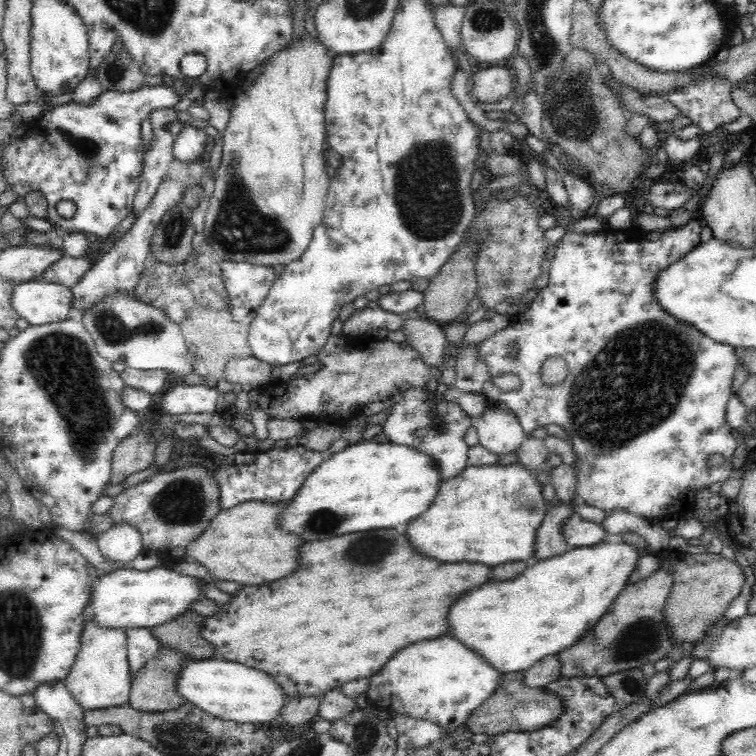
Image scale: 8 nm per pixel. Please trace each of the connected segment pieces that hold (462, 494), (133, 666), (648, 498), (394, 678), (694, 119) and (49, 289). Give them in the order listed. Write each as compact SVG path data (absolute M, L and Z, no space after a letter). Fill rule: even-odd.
M518 462L504 466L467 466L458 476L441 480L433 504L404 526L403 532L414 536L414 544L418 544L422 552L438 556L438 560L482 560L482 564L488 564L492 569L516 560L533 563L534 536L550 506L551 504L542 500L540 482Z
M127 628L126 653L128 653L128 667L130 667L130 682L148 659L154 657L154 651L159 647L157 639L147 628Z
M689 221L689 223L681 227L680 230L674 230L674 232L656 231L652 232L652 234L636 234L636 236L630 236L630 234L622 234L622 231L618 231L618 234L610 234L610 236L604 236L604 234L586 234L586 236L580 236L580 234L574 234L574 231L569 230L568 234L565 234L562 240L560 240L560 242L558 243L558 250L556 250L556 254L554 254L554 258L552 258L552 266L549 266L550 272L548 272L548 274L550 274L550 284L541 289L536 298L534 298L534 300L531 300L530 309L528 309L528 312L524 312L524 316L518 316L518 320L516 320L516 322L512 322L512 324L510 323L505 329L496 331L490 337L482 340L477 346L474 346L476 347L476 353L478 353L479 355L479 360L486 364L491 379L504 376L507 373L514 373L514 375L516 375L522 381L522 386L520 386L518 390L510 390L510 392L502 392L502 390L496 388L493 383L487 382L483 385L483 390L481 393L486 396L487 399L492 399L492 401L496 401L501 404L504 409L514 412L520 422L521 428L524 430L524 433L526 435L530 435L537 427L543 427L544 425L548 424L555 424L556 426L560 426L560 428L564 429L566 435L568 435L568 437L570 438L570 442L572 443L571 448L573 450L573 453L575 454L573 469L577 482L578 501L581 501L584 504L588 504L589 506L594 506L595 508L600 508L604 512L605 516L612 514L618 509L619 511L626 511L627 513L641 516L642 518L650 521L660 521L662 520L662 517L665 517L667 518L667 523L672 524L676 520L678 520L678 518L682 518L682 516L684 516L686 512L695 509L696 497L699 491L702 491L703 488L708 489L713 484L716 484L716 482L724 482L725 480L728 480L728 478L730 478L730 473L733 471L732 467L728 465L728 461L720 465L710 465L709 462L712 456L720 456L720 458L730 458L732 454L734 454L734 450L736 450L737 442L735 440L735 431L727 425L727 421L725 420L727 404L732 396L731 385L733 382L733 376L738 368L736 349L728 344L720 344L718 343L718 341L710 340L710 337L702 335L702 333L698 331L698 329L694 329L692 325L684 323L684 321L678 321L678 319L674 319L674 316L670 315L670 313L662 311L662 307L658 305L657 300L654 299L653 296L654 282L656 281L657 276L660 275L660 272L662 272L664 268L670 266L670 264L672 264L673 262L676 262L676 260L681 259L682 256L686 256L686 254L688 254L688 252L690 252L692 248L696 248L696 246L699 245L698 236L700 236L700 228L702 228L702 226L698 224L697 221ZM554 356L560 356L560 358L566 361L566 367L568 368L568 375L566 376L566 379L556 385L546 385L540 383L542 364L544 364L544 361L548 360L548 358L552 358Z
M455 638L424 640L402 648L390 664L368 676L366 700L378 710L404 715L416 720L436 722L447 732L463 726L466 718L498 687L502 674L486 663L478 652L466 648Z
M702 76L702 79L694 80L693 84L686 84L684 88L668 93L665 99L678 107L678 112L687 116L690 124L694 124L700 134L712 134L719 126L734 122L743 114L730 97L730 90L734 85L728 79L718 79L718 76Z
M42 280L16 283L10 294L10 307L30 325L67 319L71 302L70 287Z

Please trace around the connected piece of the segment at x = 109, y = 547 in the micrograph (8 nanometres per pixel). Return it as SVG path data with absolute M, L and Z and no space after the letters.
M128 524L110 527L95 541L100 555L112 563L128 566L142 553L140 533L136 527Z

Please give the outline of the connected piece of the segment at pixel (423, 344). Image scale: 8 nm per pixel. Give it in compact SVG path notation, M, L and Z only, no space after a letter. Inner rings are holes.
M406 317L403 332L406 335L410 347L418 352L419 357L422 357L423 362L425 362L429 369L432 367L442 372L447 343L443 327L434 321L430 321L430 319L422 319L421 317L418 319L410 319Z

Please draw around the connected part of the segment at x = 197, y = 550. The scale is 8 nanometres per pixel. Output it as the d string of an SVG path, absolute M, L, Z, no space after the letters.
M250 501L221 510L198 539L186 548L186 561L198 563L212 576L212 580L238 584L266 584L288 576L298 566L298 548L304 543L298 535L278 528L277 519L287 502L267 504Z

